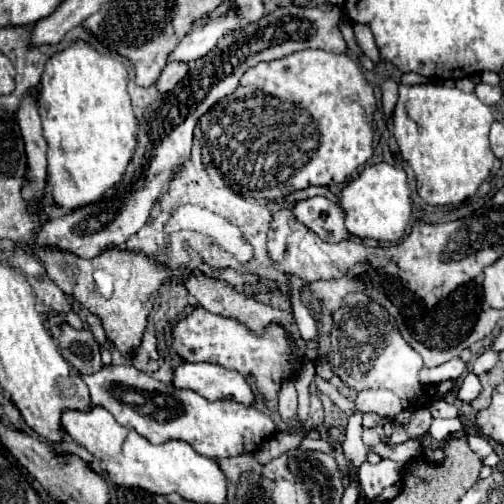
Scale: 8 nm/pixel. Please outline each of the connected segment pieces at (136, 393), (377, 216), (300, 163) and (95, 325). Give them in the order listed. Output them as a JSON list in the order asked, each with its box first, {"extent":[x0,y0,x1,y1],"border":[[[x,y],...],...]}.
[{"extent":[82,364,276,458],"border":[[[110,364],[96,374],[82,374],[82,380],[90,388],[94,406],[106,408],[118,420],[118,424],[124,428],[134,428],[152,444],[182,440],[190,444],[198,454],[206,458],[218,458],[256,450],[266,438],[276,432],[276,422],[262,410],[248,408],[232,400],[210,402],[192,390],[178,390],[172,384],[150,378],[148,374],[136,370],[132,364]]]},{"extent":[340,162,412,242],"border":[[[386,162],[366,166],[358,178],[350,180],[342,188],[340,196],[342,196],[340,206],[346,214],[346,228],[350,234],[384,242],[394,242],[404,236],[404,230],[412,218],[412,206],[406,172],[402,168]]]},{"extent":[202,50,376,200],"border":[[[300,50],[246,70],[234,94],[218,100],[202,118],[202,162],[214,166],[228,188],[246,198],[278,200],[308,186],[346,182],[372,156],[372,112],[376,98],[360,66],[346,54]]]},{"extent":[86,312,106,344],"border":[[[88,312],[88,316],[86,316],[86,324],[88,324],[88,328],[92,330],[92,334],[94,334],[96,342],[104,344],[104,342],[106,342],[106,334],[104,334],[104,328],[102,328],[100,318],[98,318],[96,314],[90,314],[90,312]]]}]

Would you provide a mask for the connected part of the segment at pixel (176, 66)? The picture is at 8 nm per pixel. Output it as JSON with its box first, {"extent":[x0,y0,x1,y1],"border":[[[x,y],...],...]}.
{"extent":[156,62,188,92],"border":[[[168,62],[166,68],[162,70],[158,82],[156,82],[156,88],[158,92],[170,92],[188,72],[188,64],[180,64],[180,62]]]}

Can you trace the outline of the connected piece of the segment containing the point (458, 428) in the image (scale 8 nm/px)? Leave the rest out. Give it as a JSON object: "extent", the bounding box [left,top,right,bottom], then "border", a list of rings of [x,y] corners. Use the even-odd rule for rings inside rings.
{"extent":[430,418,464,442],"border":[[[454,418],[454,420],[432,420],[430,434],[432,434],[432,438],[436,442],[442,442],[452,434],[464,436],[464,426],[462,426],[462,422],[458,418]]]}

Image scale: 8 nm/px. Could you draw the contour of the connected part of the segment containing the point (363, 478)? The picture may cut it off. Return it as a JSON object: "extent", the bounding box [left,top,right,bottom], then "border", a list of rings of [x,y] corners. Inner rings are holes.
{"extent":[358,460,404,500],"border":[[[382,460],[380,464],[370,464],[364,462],[358,470],[358,480],[360,486],[364,490],[364,494],[374,500],[382,494],[382,490],[394,482],[401,480],[403,475],[404,465],[399,462],[392,462],[392,460]]]}

